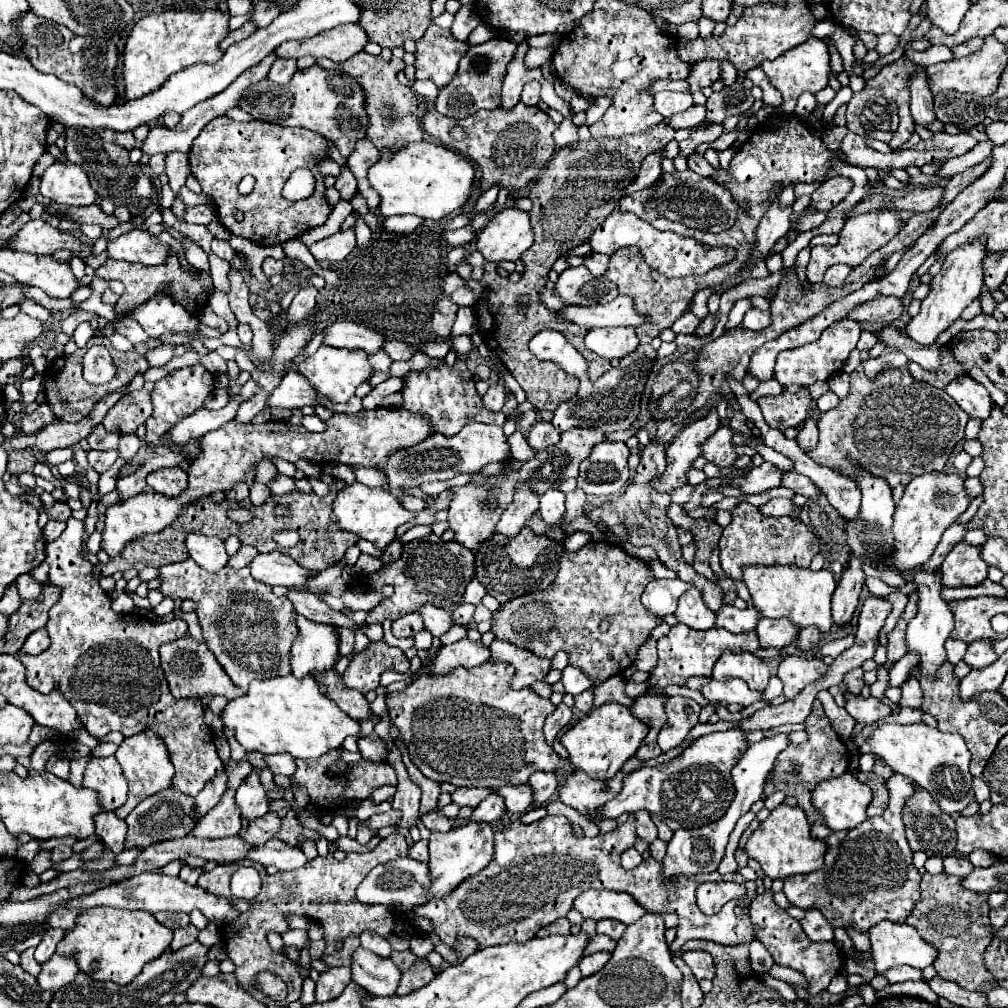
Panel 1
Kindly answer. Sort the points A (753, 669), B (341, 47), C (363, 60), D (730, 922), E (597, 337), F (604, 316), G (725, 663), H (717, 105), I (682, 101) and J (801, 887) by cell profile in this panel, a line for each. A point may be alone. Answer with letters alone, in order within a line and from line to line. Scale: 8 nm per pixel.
A G
B
C
D
E
F
H
I
J

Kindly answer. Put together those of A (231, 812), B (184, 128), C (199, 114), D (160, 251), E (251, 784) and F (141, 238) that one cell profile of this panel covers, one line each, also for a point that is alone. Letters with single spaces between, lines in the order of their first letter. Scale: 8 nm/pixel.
A
B C
D F
E

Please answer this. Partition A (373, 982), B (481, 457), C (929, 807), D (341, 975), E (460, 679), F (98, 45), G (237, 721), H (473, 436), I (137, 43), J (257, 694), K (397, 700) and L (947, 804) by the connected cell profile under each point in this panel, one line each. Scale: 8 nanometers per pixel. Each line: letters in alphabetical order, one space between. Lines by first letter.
A
B H
C
D
E K
F
G J
I
L

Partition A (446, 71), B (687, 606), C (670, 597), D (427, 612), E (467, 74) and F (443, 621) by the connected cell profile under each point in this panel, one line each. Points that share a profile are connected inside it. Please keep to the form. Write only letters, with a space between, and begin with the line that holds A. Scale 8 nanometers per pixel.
A
B
C
D F
E

